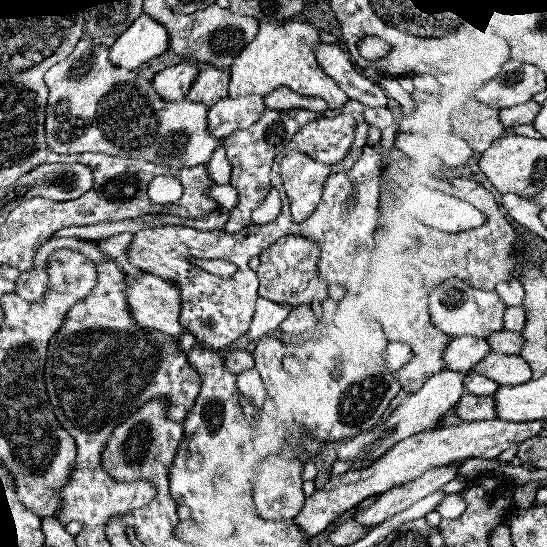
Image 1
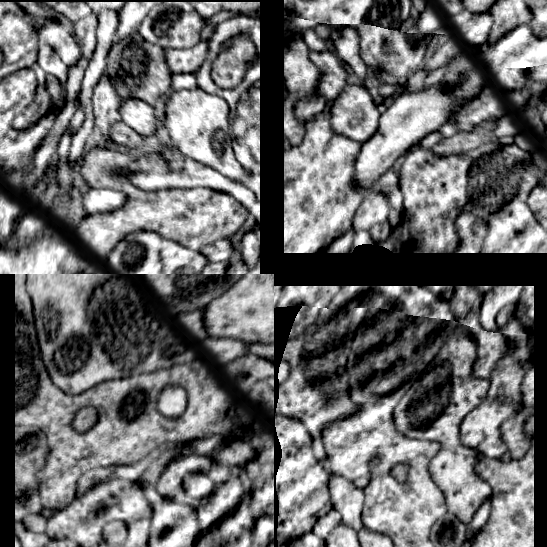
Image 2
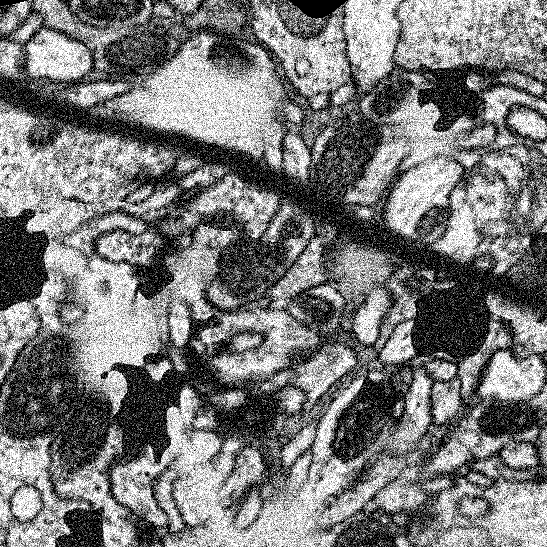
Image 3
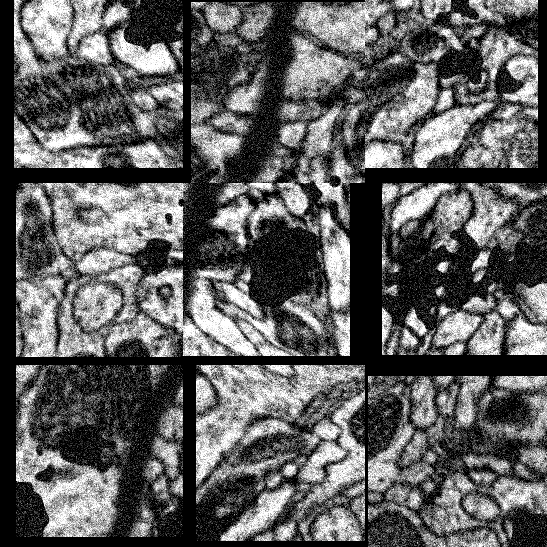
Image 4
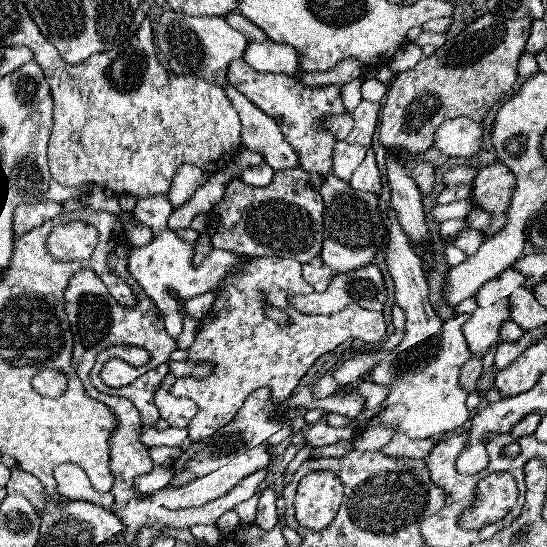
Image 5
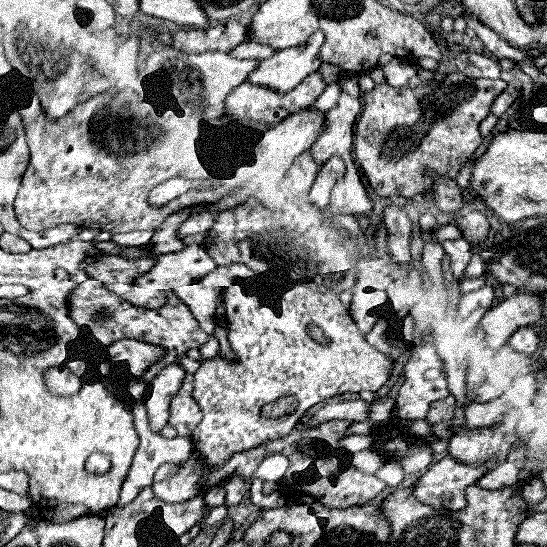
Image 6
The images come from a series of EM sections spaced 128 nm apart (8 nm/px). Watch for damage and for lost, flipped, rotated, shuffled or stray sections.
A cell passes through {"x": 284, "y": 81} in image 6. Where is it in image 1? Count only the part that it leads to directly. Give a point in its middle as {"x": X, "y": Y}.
{"x": 225, "y": 117}

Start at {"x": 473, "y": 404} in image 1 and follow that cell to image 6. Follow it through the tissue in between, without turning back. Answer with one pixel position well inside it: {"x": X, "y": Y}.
{"x": 481, "y": 415}

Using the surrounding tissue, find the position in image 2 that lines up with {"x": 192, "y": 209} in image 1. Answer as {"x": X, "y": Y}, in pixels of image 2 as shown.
{"x": 196, "y": 417}

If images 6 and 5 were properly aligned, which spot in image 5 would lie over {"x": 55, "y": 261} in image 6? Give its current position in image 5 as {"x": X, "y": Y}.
{"x": 83, "y": 239}

